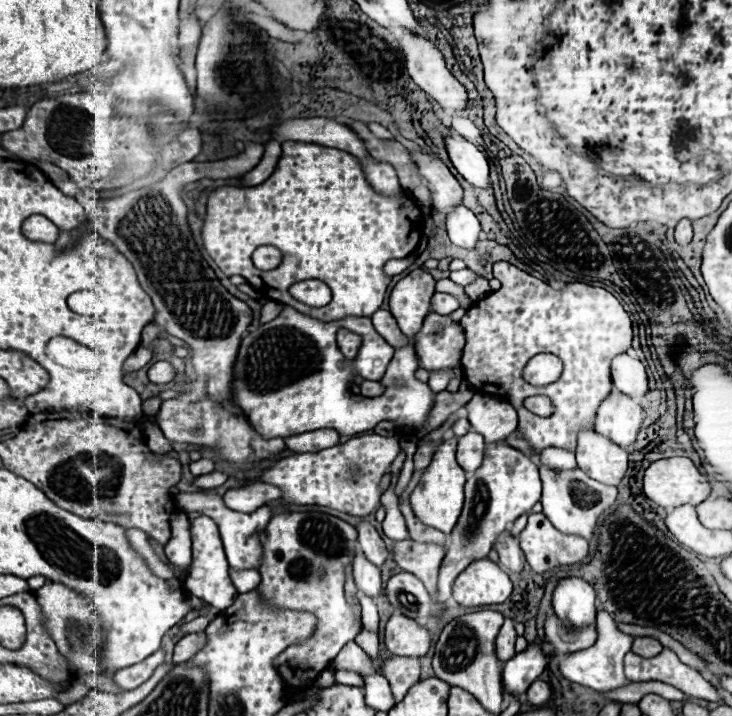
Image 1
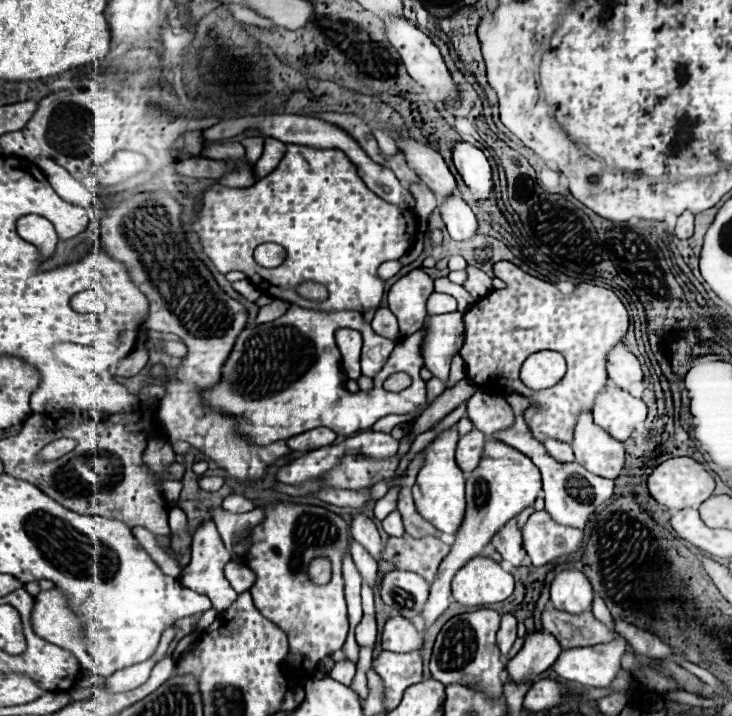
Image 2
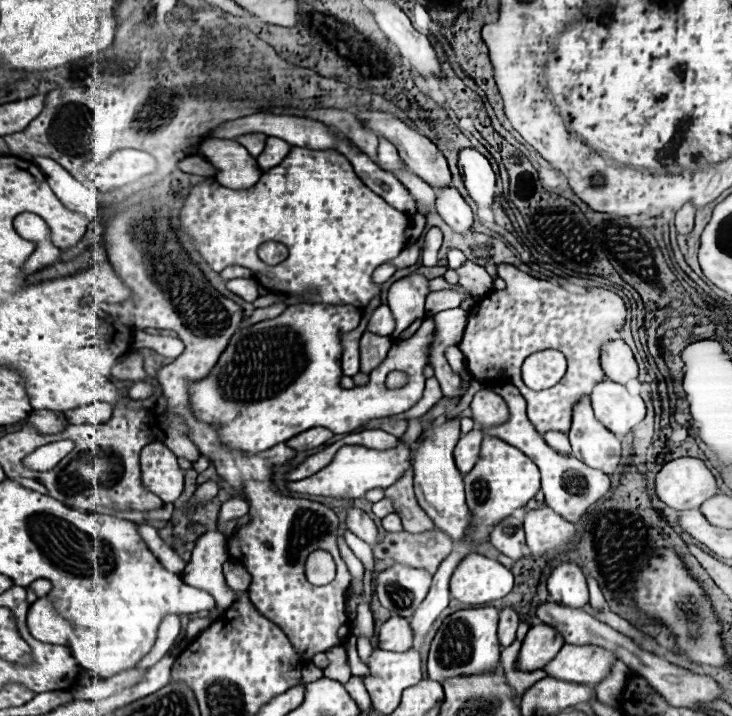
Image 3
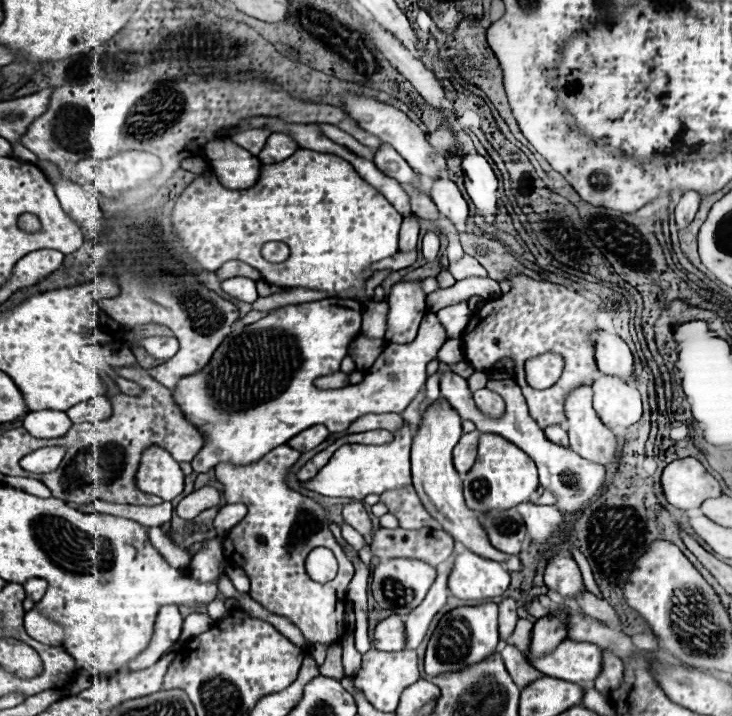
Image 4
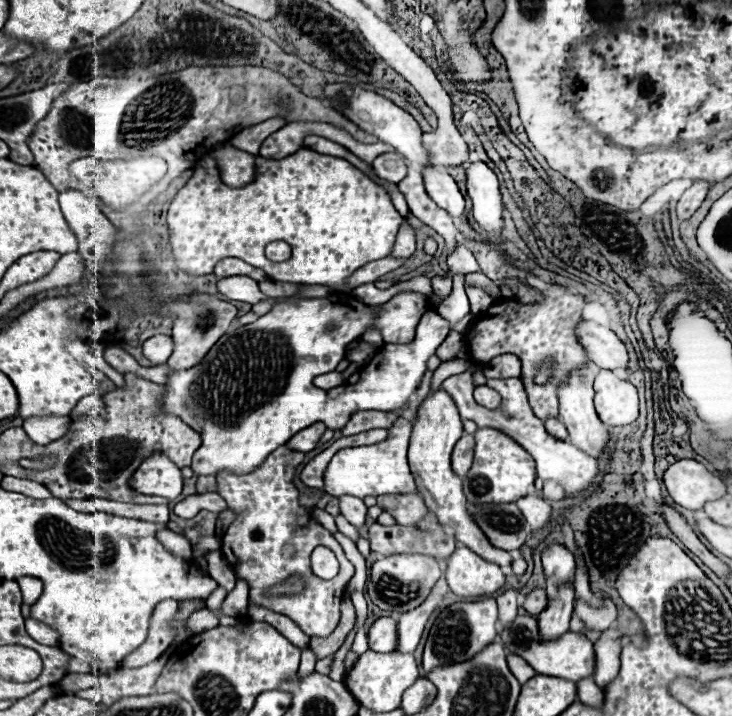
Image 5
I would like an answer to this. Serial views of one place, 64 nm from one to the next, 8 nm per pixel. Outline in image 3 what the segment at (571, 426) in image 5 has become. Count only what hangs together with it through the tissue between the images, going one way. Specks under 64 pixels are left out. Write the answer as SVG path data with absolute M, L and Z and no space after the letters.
M590 400L578 402L572 412L572 428L570 428L570 444L572 456L582 460L586 466L602 470L604 474L614 474L622 460L620 440L596 422Z

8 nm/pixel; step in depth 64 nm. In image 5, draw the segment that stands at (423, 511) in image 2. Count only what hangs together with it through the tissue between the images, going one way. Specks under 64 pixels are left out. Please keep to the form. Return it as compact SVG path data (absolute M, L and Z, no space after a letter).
M438 390L436 394L430 394L418 408L416 420L412 424L412 436L410 436L410 450L408 450L408 462L410 470L414 474L416 486L420 496L424 498L428 510L438 518L442 526L448 526L454 530L454 538L462 542L466 548L476 552L488 562L494 562L502 566L504 570L510 570L512 556L506 550L496 550L488 538L484 538L484 532L476 528L476 522L472 522L472 514L466 510L466 498L462 494L462 480L452 472L450 468L450 454L454 444L462 436L462 420L458 416L456 404L444 390Z

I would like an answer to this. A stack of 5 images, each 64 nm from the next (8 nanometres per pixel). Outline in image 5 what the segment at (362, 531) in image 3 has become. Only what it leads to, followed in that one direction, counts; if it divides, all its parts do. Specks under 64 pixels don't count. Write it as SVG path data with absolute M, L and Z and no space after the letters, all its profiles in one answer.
M340 498L340 512L358 530L366 524L366 504L360 498Z

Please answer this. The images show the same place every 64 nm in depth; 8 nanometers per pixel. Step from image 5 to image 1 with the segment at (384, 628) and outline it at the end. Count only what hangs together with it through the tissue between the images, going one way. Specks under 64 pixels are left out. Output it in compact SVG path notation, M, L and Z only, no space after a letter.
M392 614L386 624L386 648L398 656L420 658L430 648L430 634L416 620L404 614Z

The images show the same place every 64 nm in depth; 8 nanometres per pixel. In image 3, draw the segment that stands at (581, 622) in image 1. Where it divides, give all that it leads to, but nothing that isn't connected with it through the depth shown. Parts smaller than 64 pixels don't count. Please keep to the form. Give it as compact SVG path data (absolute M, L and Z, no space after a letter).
M560 564L548 576L548 592L552 600L568 608L588 606L588 584L580 566Z

